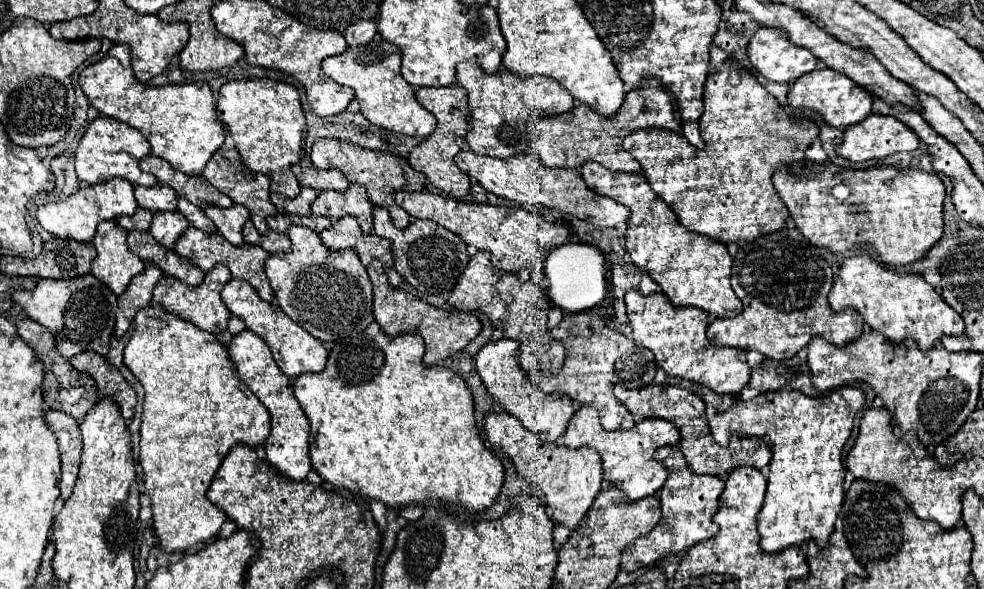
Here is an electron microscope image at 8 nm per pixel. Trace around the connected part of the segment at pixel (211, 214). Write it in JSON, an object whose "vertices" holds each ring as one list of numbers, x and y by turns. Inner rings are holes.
{"vertices":[[233,204,231,208,219,208,219,206,207,206,205,208,207,218,211,218,219,230,221,236,225,236,231,244,241,246,243,234,241,228,249,220,249,210,241,204]]}

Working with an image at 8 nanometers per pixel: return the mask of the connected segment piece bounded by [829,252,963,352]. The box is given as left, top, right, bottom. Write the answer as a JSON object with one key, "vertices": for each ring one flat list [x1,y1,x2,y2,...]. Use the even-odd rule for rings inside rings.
{"vertices":[[859,252,843,260,839,278,829,292,829,304,833,310,847,306,855,308,871,330,885,334,891,342,899,344,907,338,915,338,923,352,931,350,939,336,959,334,963,330,963,318,943,300,943,296,915,272,893,272,877,262,869,252]]}

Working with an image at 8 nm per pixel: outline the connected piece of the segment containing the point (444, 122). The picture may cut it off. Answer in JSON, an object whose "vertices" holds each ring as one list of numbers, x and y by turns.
{"vertices":[[443,86,443,88,419,88,415,94,419,104,437,118,437,126,429,138,421,140,411,150,407,160,411,168,423,172,435,188,443,190,453,198,463,198,469,192,469,176,455,166,453,158,463,148,467,134,467,90,463,86]]}

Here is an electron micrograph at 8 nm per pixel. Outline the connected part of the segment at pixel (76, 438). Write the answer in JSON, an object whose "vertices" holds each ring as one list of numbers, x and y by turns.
{"vertices":[[51,408,47,410,45,418,47,418,47,424,51,426,51,430,55,432,57,442,59,442,61,470,63,470,61,498,67,500,71,496,71,492,73,492,77,472,79,472,79,466,81,466,83,442,81,442,79,422,73,416,69,416,69,414,61,412,61,410,51,410]]}

